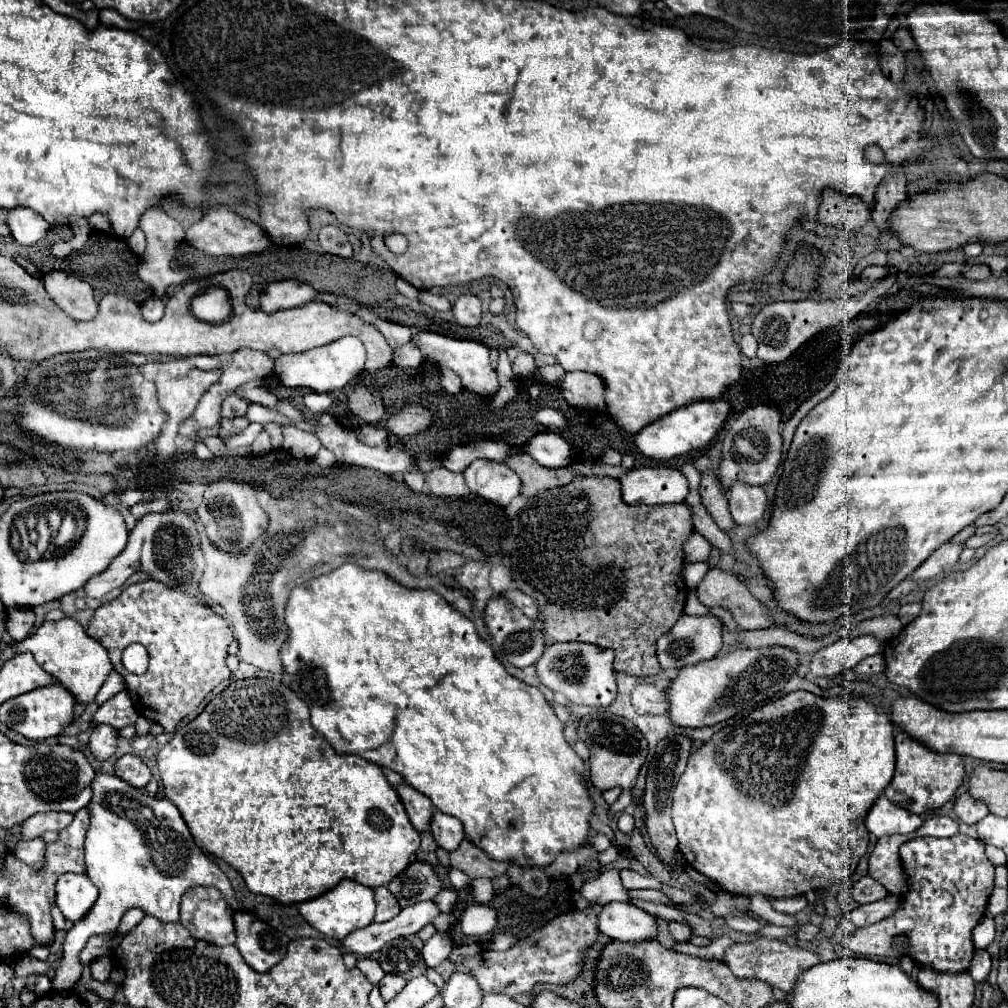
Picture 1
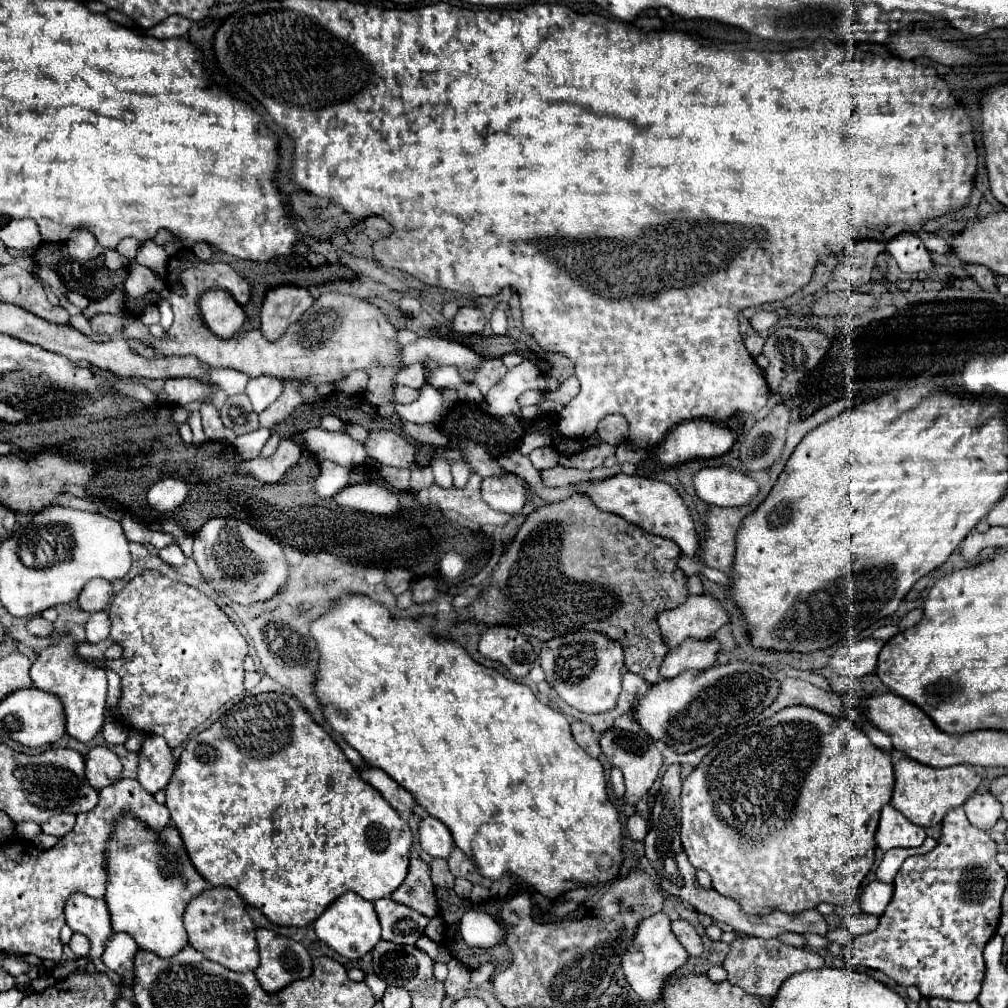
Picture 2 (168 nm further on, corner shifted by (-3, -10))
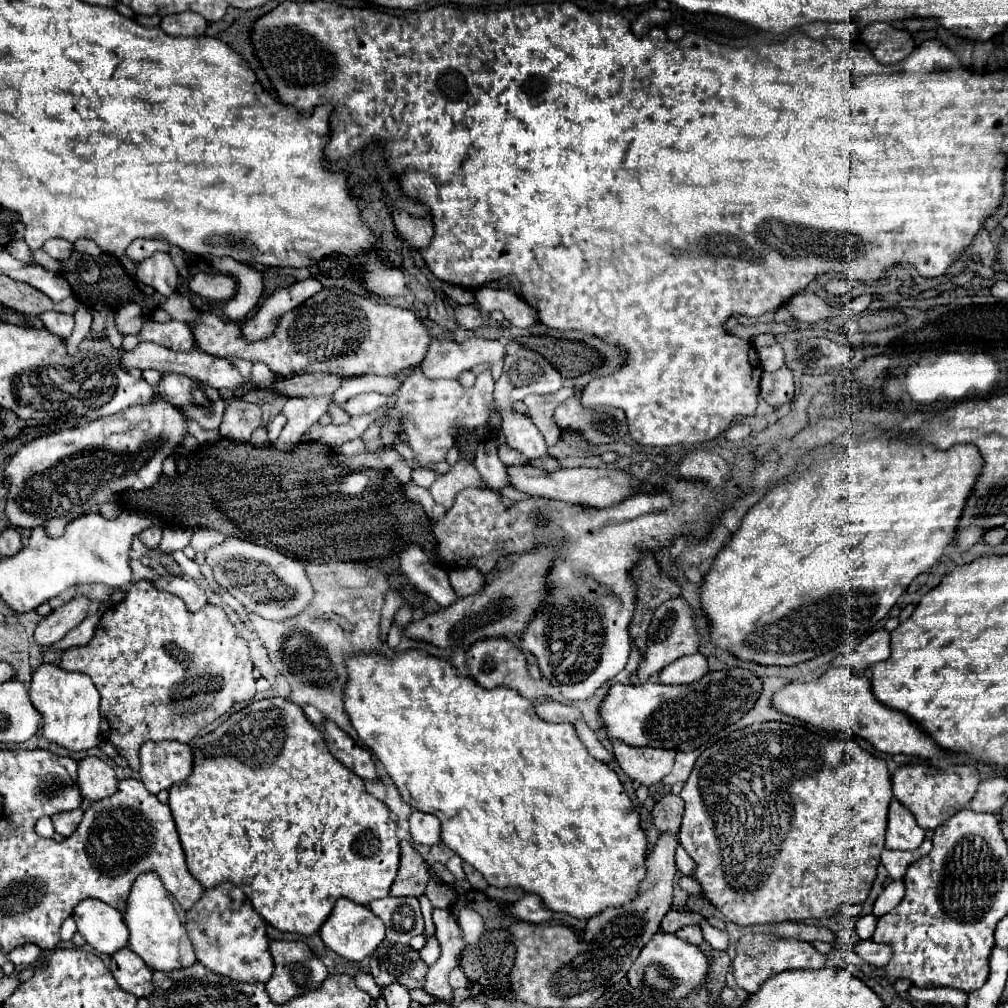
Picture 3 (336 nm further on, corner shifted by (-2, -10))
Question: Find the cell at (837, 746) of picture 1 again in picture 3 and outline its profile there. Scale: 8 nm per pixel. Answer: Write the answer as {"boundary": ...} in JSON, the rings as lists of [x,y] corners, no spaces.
{"boundary":[[[764,722],[752,724],[748,728],[736,730],[716,744],[708,746],[696,760],[690,778],[686,780],[680,796],[686,802],[682,826],[680,826],[680,844],[688,850],[696,868],[692,878],[698,880],[702,894],[710,904],[714,904],[730,922],[738,926],[768,926],[776,922],[802,922],[802,920],[824,920],[836,916],[840,906],[862,904],[876,880],[876,868],[880,864],[880,852],[886,838],[886,812],[892,800],[890,774],[884,760],[878,760],[870,752],[862,750],[850,740],[826,740],[802,726],[782,724],[782,722]]]}

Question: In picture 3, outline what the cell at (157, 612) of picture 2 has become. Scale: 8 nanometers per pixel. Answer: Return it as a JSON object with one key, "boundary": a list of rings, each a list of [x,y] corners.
{"boundary":[[[146,580],[132,584],[126,598],[102,614],[94,638],[88,644],[64,650],[60,666],[92,678],[102,696],[102,738],[114,744],[134,772],[140,770],[138,752],[144,742],[178,740],[188,744],[204,726],[226,714],[236,702],[256,696],[248,644],[236,634],[226,612],[218,606],[204,606],[198,612],[190,612],[182,598],[156,590]]]}

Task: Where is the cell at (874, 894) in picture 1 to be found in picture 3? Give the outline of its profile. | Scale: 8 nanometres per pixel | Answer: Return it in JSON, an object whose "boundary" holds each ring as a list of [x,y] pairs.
{"boundary":[[[894,880],[894,882],[890,882],[886,888],[884,888],[884,892],[878,896],[878,900],[874,902],[874,916],[884,916],[886,912],[890,912],[892,908],[896,908],[898,904],[900,904],[900,900],[904,898],[904,882],[898,882],[898,880]]]}

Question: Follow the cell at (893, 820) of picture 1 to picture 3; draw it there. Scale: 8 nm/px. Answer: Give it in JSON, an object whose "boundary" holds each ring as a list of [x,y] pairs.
{"boundary":[[[896,798],[890,802],[888,810],[888,830],[886,830],[886,848],[894,850],[916,850],[924,840],[924,830],[916,824],[912,812],[902,806]]]}

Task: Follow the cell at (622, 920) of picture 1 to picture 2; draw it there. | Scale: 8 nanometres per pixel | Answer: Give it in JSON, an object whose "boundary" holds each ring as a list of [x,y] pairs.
{"boundary":[[[657,912],[639,922],[633,934],[633,942],[621,956],[621,968],[625,972],[627,982],[635,990],[635,994],[645,1002],[653,1002],[659,998],[663,982],[685,964],[687,956],[689,956],[687,950],[679,944],[679,940],[671,932],[671,920],[667,918],[667,914]]]}

